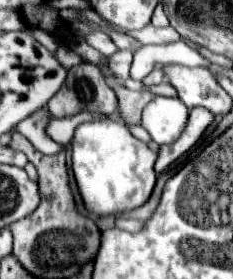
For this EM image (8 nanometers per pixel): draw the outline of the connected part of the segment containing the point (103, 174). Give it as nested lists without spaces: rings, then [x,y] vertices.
[[[101,119],[93,123],[83,123],[75,129],[71,146],[75,181],[83,205],[89,213],[107,217],[137,209],[147,203],[155,187],[153,165],[157,153],[151,151],[143,141],[133,137],[123,121]]]

